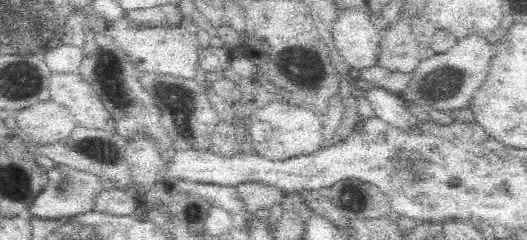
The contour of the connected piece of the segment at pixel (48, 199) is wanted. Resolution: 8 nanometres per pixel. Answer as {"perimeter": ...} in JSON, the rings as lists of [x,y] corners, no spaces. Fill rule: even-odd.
{"perimeter":[[[58,164],[47,171],[49,180],[41,195],[36,197],[34,203],[29,208],[29,219],[42,219],[42,223],[50,223],[48,219],[56,219],[58,221],[70,221],[76,219],[80,215],[88,215],[94,213],[94,197],[98,197],[103,190],[103,181],[95,175],[87,171],[80,171],[67,165]],[[46,219],[46,221],[44,221]]]}

